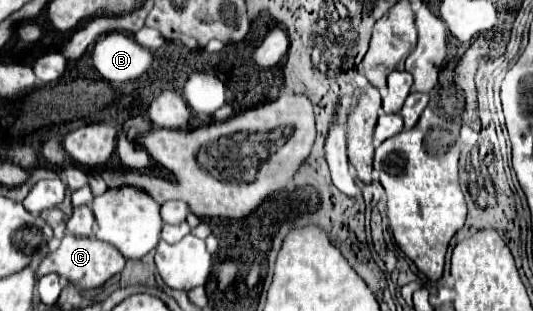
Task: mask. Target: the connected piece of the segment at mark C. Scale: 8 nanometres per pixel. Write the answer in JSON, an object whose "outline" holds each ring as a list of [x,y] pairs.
{"outline":[[[97,221],[93,225],[93,235],[89,237],[75,237],[71,233],[67,233],[59,247],[55,251],[51,251],[43,263],[37,267],[37,277],[43,277],[45,273],[59,273],[59,277],[71,285],[75,285],[77,289],[89,291],[89,289],[97,289],[101,287],[107,279],[111,279],[113,275],[121,273],[125,267],[125,257],[119,253],[117,247],[113,247],[111,243],[99,241],[95,237],[97,231]]]}

